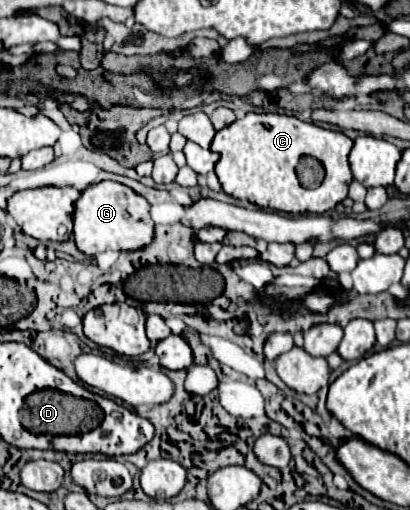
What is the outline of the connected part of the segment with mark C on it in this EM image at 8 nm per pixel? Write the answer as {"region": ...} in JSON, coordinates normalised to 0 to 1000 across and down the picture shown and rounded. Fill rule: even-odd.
{"region":[[[602,222],[593,233],[539,253],[515,280],[515,292],[539,304],[524,339],[554,382],[705,422],[783,422],[817,410],[817,402],[846,386],[851,359],[861,355],[846,316],[856,288],[861,276],[832,257],[788,253],[729,237],[724,229],[676,222]],[[744,304],[778,312],[798,335],[773,371],[739,371],[729,363],[720,327]]]}

